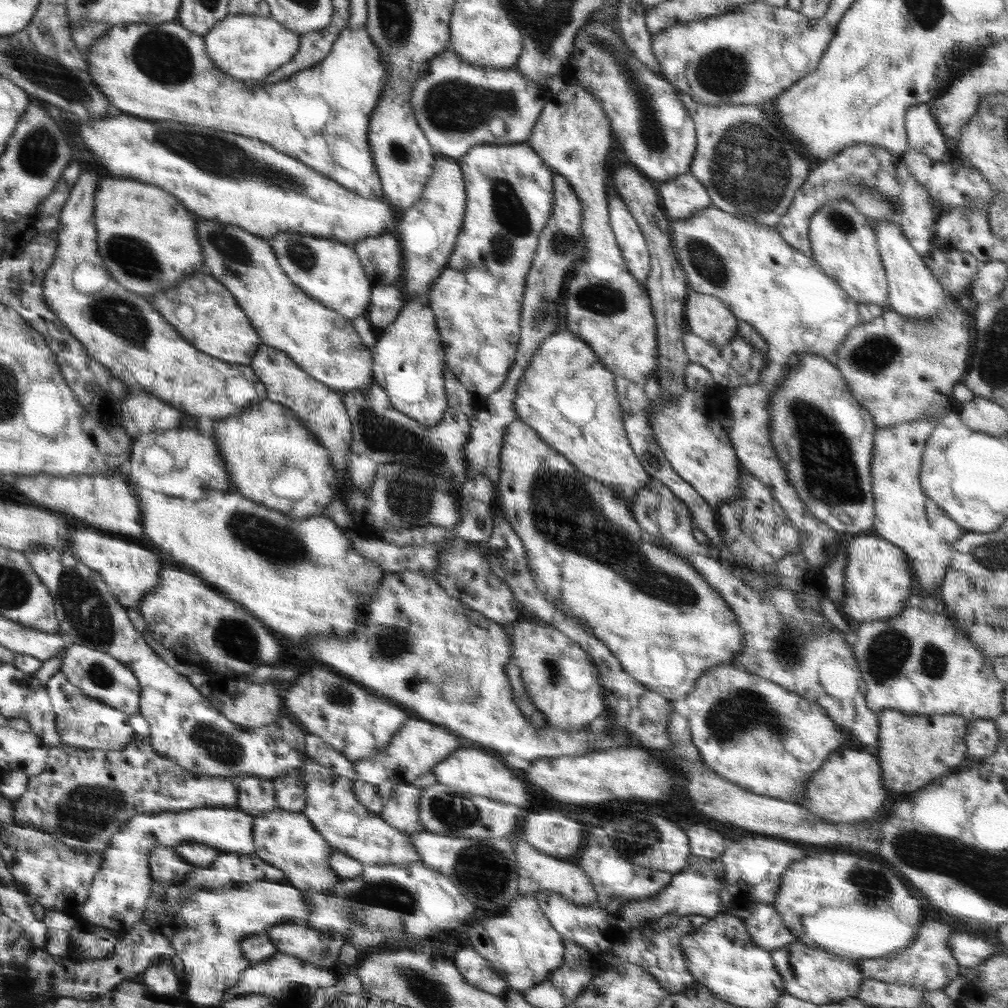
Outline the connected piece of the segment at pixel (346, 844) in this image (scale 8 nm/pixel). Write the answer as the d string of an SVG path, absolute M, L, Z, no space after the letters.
M310 758L302 764L300 774L306 784L307 802L300 812L324 837L334 850L345 853L364 866L421 862L408 833L398 831L387 824L378 814L367 810L357 802L353 792L354 780L341 776L331 768L322 766Z

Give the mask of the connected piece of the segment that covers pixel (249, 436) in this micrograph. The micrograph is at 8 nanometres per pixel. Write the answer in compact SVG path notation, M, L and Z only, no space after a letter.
M260 400L240 414L214 419L212 428L226 471L242 497L301 521L320 515L336 496L338 476L330 467L328 449L283 404Z

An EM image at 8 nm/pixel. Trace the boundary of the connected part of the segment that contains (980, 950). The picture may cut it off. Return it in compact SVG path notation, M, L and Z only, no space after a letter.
M952 934L950 940L950 951L954 955L954 959L962 968L976 968L982 966L990 956L996 955L996 941L984 940L978 936L970 936L970 934Z

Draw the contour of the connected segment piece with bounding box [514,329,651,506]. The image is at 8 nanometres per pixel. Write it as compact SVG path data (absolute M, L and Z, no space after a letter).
M565 329L540 344L516 388L514 409L518 419L534 428L578 471L612 485L633 506L638 489L650 481L651 475L642 468L624 433L614 376L586 341Z

